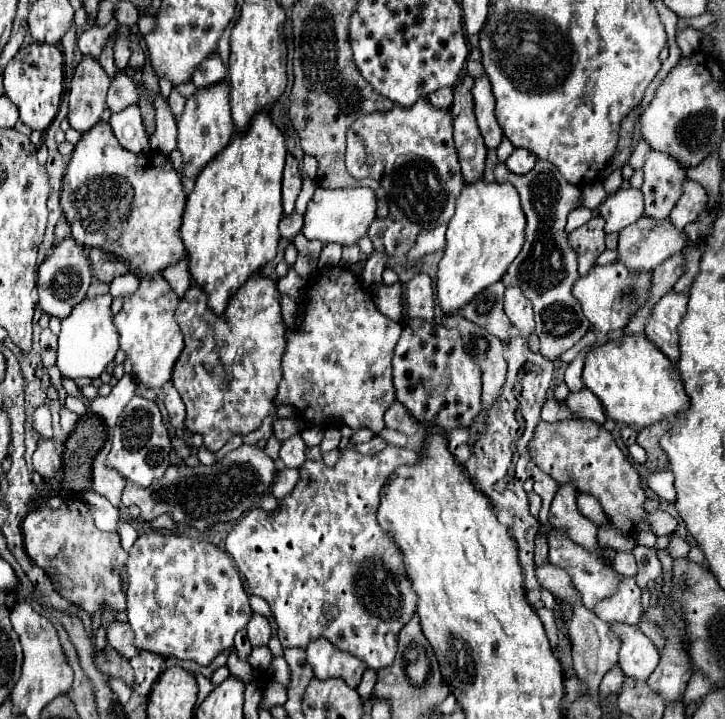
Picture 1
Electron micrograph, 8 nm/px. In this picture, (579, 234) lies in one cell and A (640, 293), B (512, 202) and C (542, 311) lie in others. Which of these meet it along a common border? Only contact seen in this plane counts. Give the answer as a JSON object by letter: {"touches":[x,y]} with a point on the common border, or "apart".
{"A":{"touches":[589,272]},"B":"apart","C":{"touches":[575,253]}}

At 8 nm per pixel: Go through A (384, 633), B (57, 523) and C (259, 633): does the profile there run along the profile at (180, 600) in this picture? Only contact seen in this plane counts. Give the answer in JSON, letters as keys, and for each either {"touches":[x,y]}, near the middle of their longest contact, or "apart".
{"A":{"touches":[237,569]},"B":{"touches":[125,581]},"C":{"touches":[248,621]}}

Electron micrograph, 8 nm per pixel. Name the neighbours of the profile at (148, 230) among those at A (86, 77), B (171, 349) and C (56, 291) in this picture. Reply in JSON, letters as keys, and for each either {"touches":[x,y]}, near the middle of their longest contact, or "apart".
{"A":{"touches":[92,127]},"B":{"touches":[150,277]},"C":{"touches":[78,243]}}

